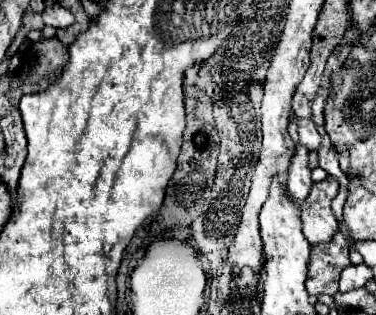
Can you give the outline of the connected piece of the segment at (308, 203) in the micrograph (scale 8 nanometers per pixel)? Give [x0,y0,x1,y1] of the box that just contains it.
[301,176,339,246]

